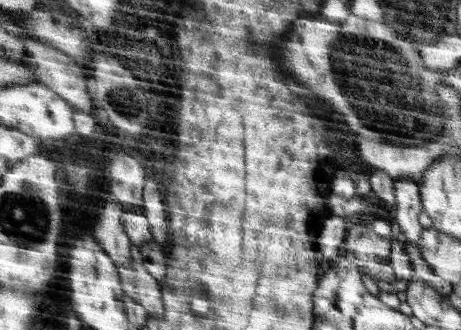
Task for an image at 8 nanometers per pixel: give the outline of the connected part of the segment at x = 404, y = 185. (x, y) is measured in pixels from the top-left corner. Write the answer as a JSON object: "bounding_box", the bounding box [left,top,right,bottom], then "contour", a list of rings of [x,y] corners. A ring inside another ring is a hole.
{"bounding_box":[394,177,423,245],"contour":[[[414,177],[395,179],[395,201],[397,209],[394,219],[400,227],[406,241],[413,245],[420,245],[420,235],[423,227],[418,222],[418,215],[422,211],[419,185],[413,181]]]}

